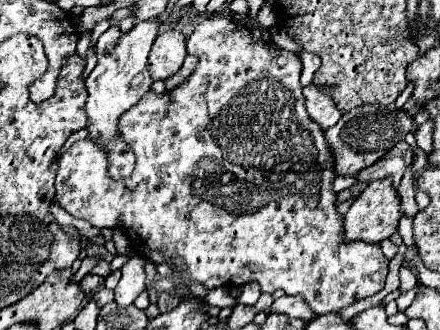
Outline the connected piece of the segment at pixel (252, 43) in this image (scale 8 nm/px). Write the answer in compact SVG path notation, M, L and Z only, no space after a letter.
M228 16L200 20L194 34L186 40L186 46L188 46L188 54L194 54L200 58L194 74L182 86L178 86L170 92L144 94L142 100L138 100L128 112L124 112L120 116L118 134L136 154L136 168L134 168L132 176L120 178L120 180L110 178L108 176L108 154L90 138L78 140L58 160L58 176L56 176L58 204L70 216L88 220L96 228L114 228L114 224L122 222L122 228L124 228L126 236L130 238L134 250L138 248L138 254L144 258L150 258L152 262L166 262L174 256L184 258L188 264L188 278L200 282L206 290L212 290L218 286L242 286L242 284L254 280L260 284L260 290L268 292L268 294L272 294L274 290L280 288L288 296L304 296L316 314L338 312L356 300L378 294L386 284L388 258L382 254L378 244L370 244L370 242L362 242L362 240L348 242L344 238L344 228L340 226L340 220L344 220L344 216L336 210L336 192L332 188L332 182L336 178L336 172L334 172L336 160L334 160L334 152L330 150L328 142L324 140L324 130L306 112L302 84L300 84L300 74L302 74L300 56L296 52L288 52L282 48L278 48L276 52L270 52L266 42L254 40L254 36L250 34L250 30L244 24L238 24Z

